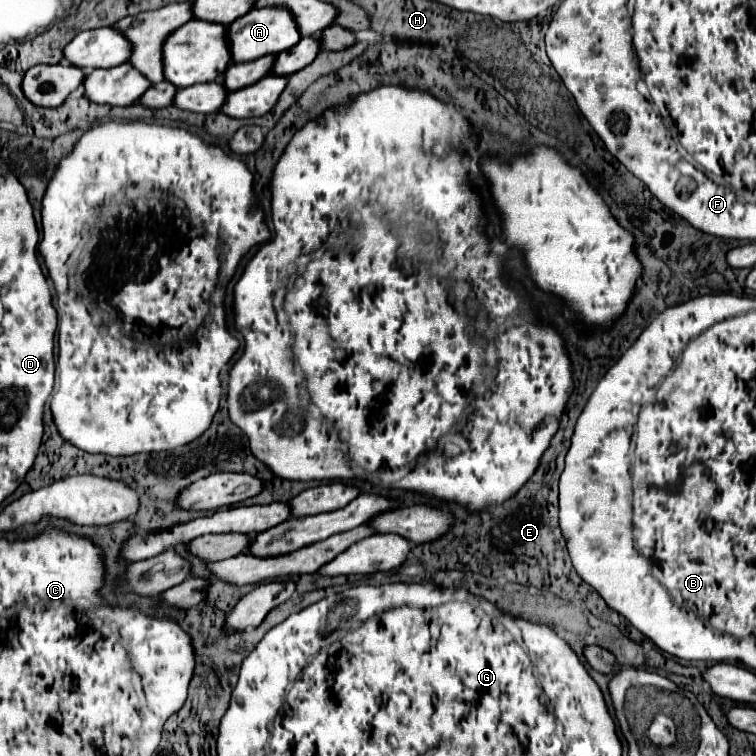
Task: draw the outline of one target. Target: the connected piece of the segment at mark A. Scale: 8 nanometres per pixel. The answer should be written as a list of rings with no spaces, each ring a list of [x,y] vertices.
[[[265,7],[265,9],[253,9],[247,15],[235,19],[235,23],[227,27],[227,37],[231,39],[231,47],[229,47],[231,59],[237,63],[249,63],[253,59],[261,59],[263,55],[277,55],[297,45],[299,31],[295,27],[293,15],[287,9]]]

